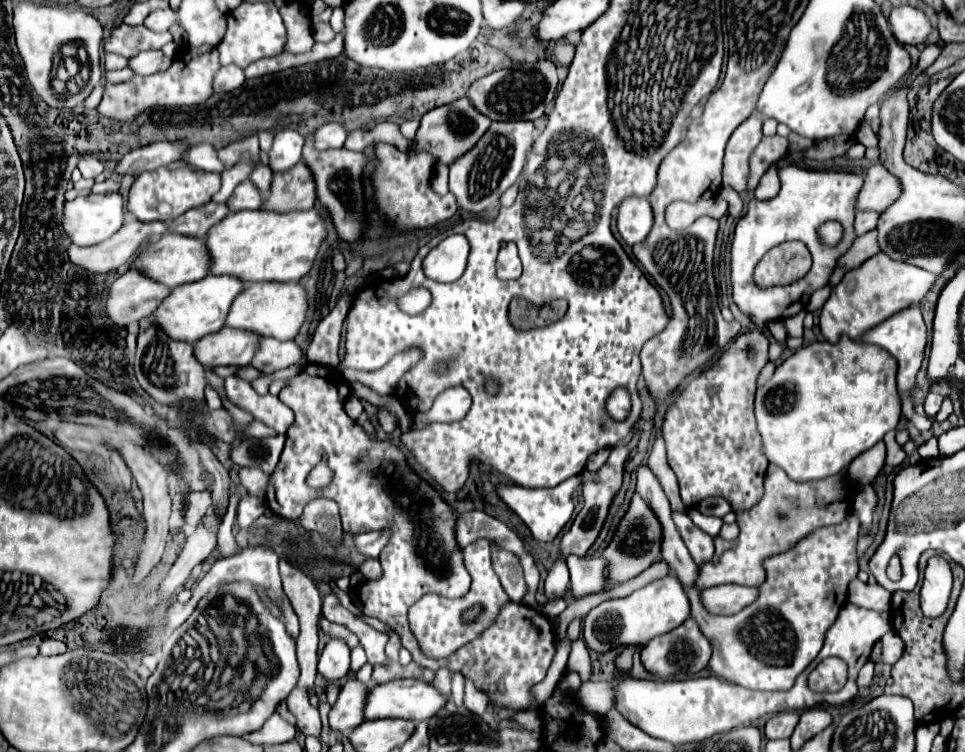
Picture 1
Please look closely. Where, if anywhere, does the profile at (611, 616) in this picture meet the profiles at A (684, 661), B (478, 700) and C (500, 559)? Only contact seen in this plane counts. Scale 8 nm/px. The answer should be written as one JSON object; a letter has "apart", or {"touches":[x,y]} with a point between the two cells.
{"A":{"touches":[666,632]},"B":"apart","C":"apart"}

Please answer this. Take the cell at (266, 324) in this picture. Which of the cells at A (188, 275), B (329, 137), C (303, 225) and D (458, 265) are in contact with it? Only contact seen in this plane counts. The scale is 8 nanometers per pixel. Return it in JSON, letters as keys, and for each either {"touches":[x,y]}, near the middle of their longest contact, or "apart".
{"A":"apart","B":"apart","C":{"touches":[272,280]},"D":"apart"}

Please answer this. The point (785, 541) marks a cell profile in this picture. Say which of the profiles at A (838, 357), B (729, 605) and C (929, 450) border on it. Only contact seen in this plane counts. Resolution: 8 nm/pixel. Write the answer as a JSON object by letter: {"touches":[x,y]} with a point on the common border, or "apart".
{"A":{"touches":[803,481]},"B":{"touches":[729,583]},"C":"apart"}

